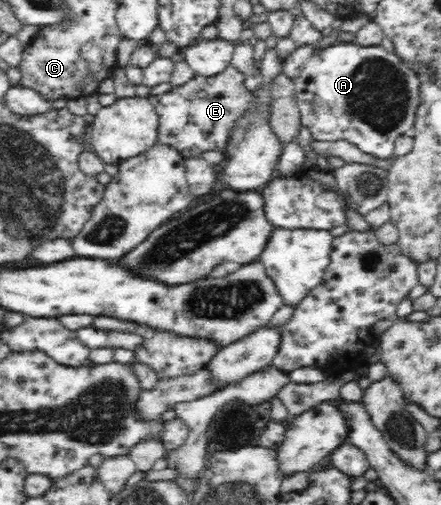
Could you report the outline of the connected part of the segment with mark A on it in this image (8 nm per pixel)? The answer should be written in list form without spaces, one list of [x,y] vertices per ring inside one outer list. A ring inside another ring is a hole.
[[[336,42],[318,50],[305,64],[303,71],[295,77],[295,85],[300,123],[310,129],[313,139],[346,139],[379,161],[394,157],[393,141],[397,135],[411,132],[415,123],[415,111],[420,103],[420,95],[417,93],[419,76],[411,66],[403,62],[397,54],[389,53],[381,46],[362,47],[354,42]]]

